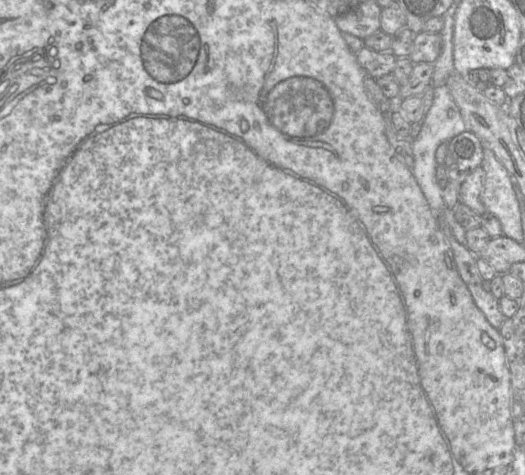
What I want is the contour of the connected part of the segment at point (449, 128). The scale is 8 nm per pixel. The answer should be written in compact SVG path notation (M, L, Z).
M443 85L434 89L431 108L427 113L421 131L412 141L412 150L414 154L414 164L412 166L413 175L433 212L437 216L444 217L453 236L459 243L464 245L466 245L466 230L455 219L453 209L447 207L442 196L443 188L441 188L437 183L436 169L438 164L435 159L435 153L440 144L449 142L453 137L465 130L465 123L460 110L452 97L450 89L448 86Z

